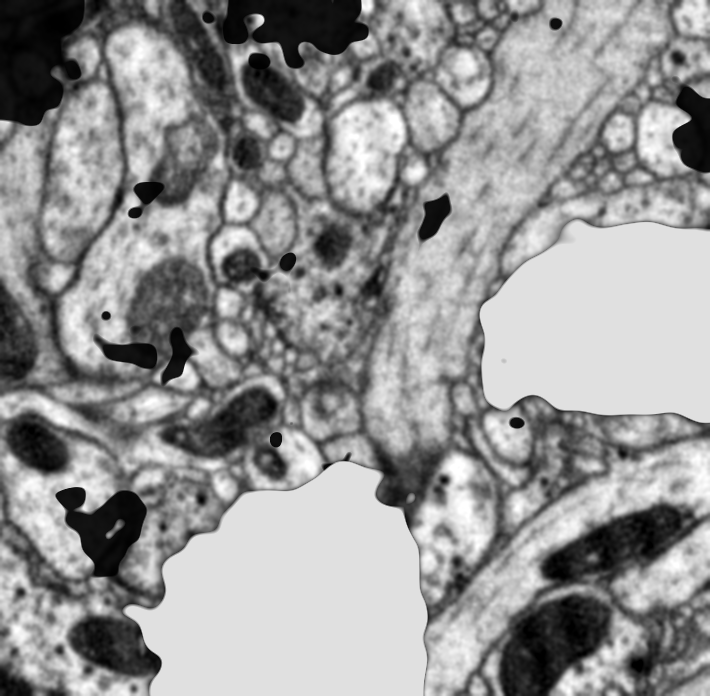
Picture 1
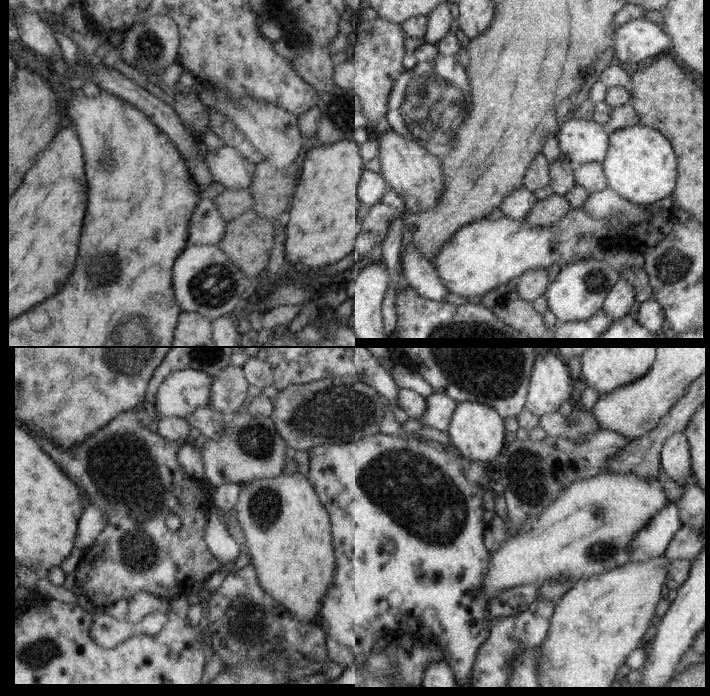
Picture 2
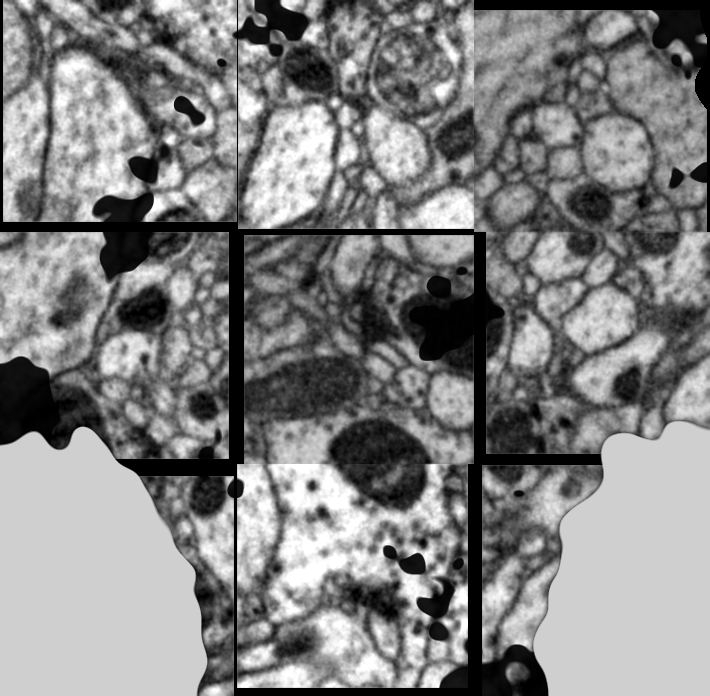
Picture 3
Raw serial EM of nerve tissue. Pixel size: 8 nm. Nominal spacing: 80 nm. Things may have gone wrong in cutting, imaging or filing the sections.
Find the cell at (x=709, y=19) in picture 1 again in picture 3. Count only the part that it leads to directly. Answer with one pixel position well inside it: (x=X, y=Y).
(x=611, y=25)

